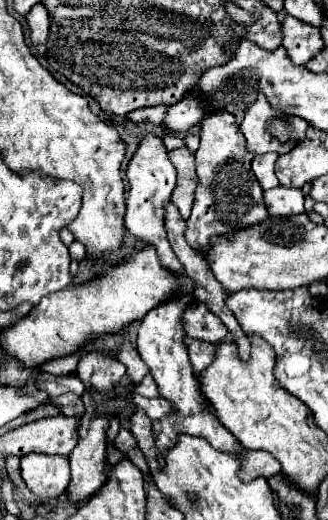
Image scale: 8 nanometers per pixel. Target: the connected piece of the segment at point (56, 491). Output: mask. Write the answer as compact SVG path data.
M29 453L21 457L21 477L41 501L55 501L67 493L69 459L65 455Z

